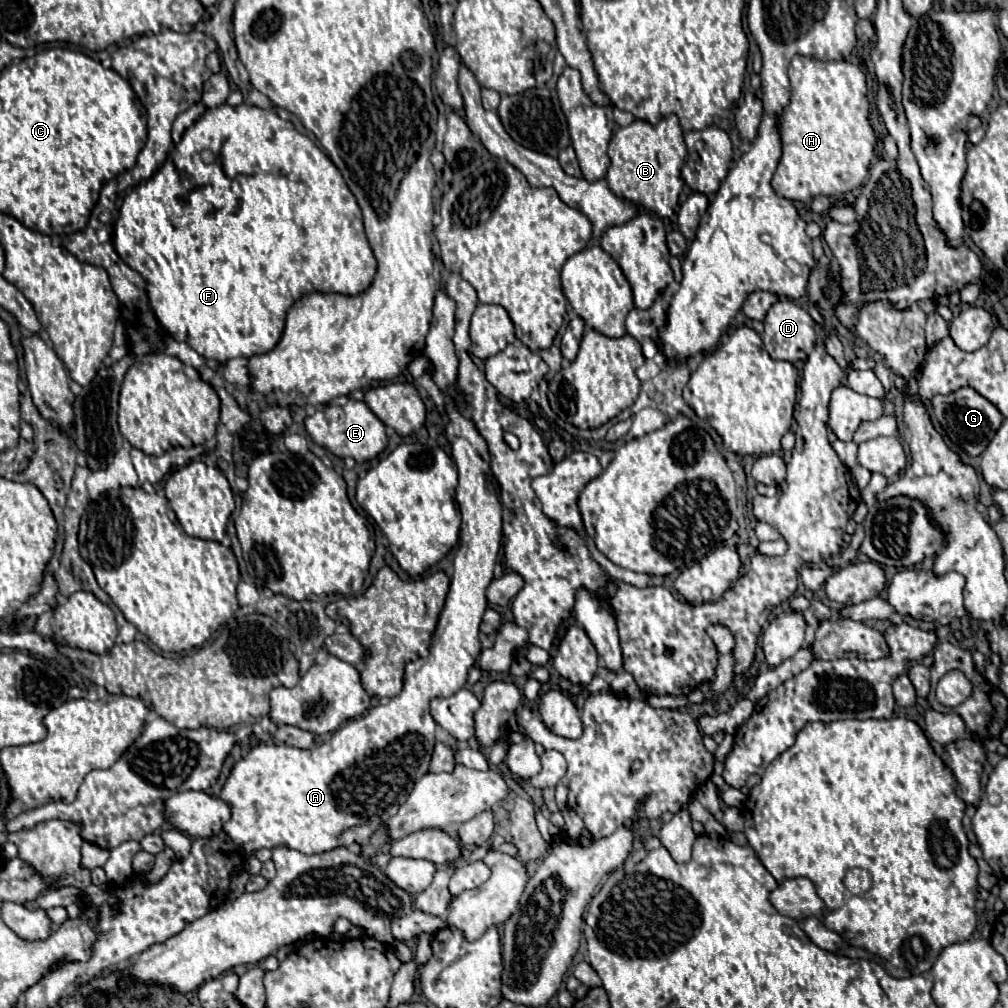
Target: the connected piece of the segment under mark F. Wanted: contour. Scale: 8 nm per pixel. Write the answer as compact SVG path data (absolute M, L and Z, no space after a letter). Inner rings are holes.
M222 104L216 110L208 110L194 126L190 126L184 132L180 144L176 144L161 167L150 180L140 182L126 192L120 208L120 218L114 226L112 244L120 258L128 262L128 266L132 266L136 272L140 272L142 278L146 280L150 306L164 332L168 332L168 336L172 336L174 340L180 342L186 340L200 356L208 360L212 358L218 362L226 362L230 358L250 358L254 354L270 352L282 336L282 324L288 308L300 296L312 292L338 292L344 296L356 296L368 290L368 286L372 284L376 274L376 258L366 240L362 212L354 194L348 190L340 170L332 164L332 160L308 136L300 134L292 122L278 118L274 112L266 112L248 104L240 106ZM204 152L210 152L210 160L204 158L206 156ZM222 156L238 160L240 170L228 174L228 170L222 166Z

